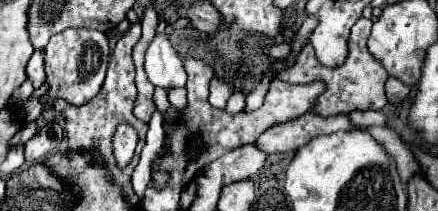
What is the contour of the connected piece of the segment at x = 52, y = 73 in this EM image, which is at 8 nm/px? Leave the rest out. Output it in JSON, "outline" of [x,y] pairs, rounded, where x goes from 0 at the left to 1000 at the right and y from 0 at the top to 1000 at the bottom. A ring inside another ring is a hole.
{"outline":[[[148,137],[121,166],[103,223],[103,336],[112,393],[112,469],[153,469],[167,498],[203,488],[240,384],[249,308],[249,185],[217,137]]]}

